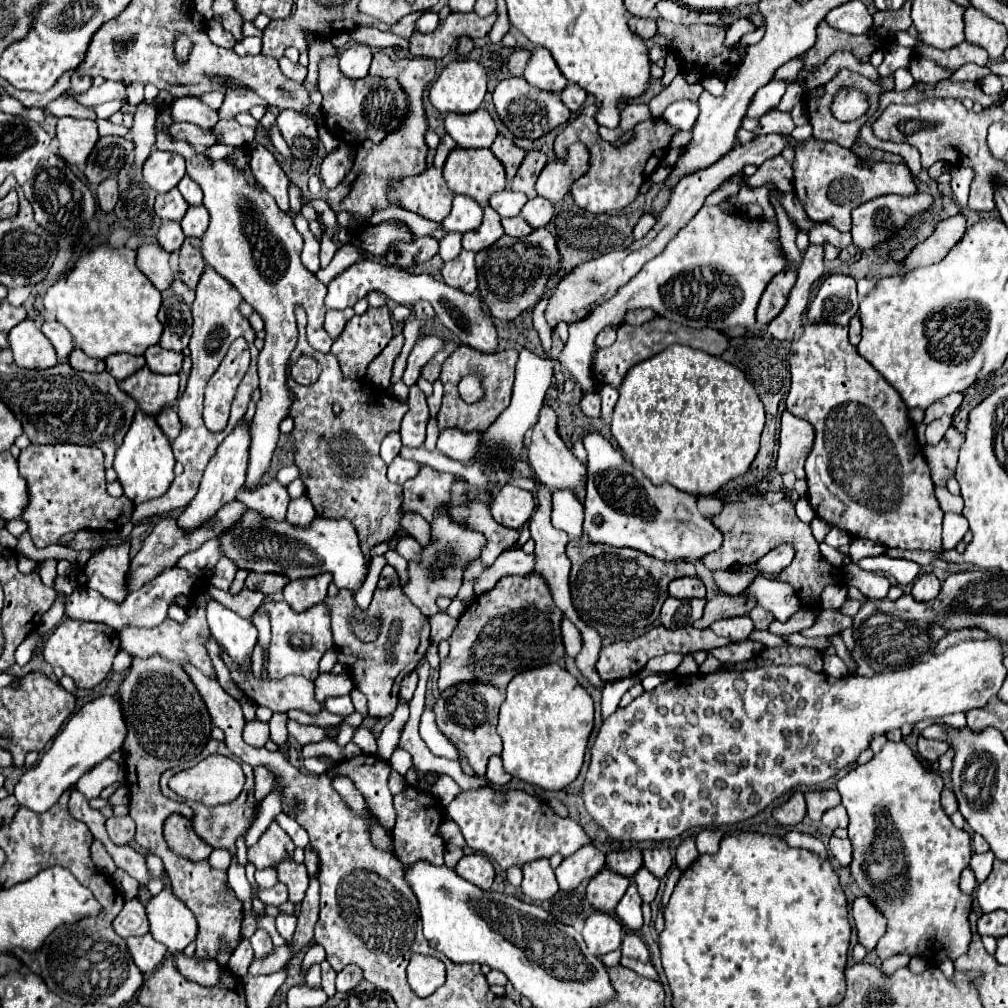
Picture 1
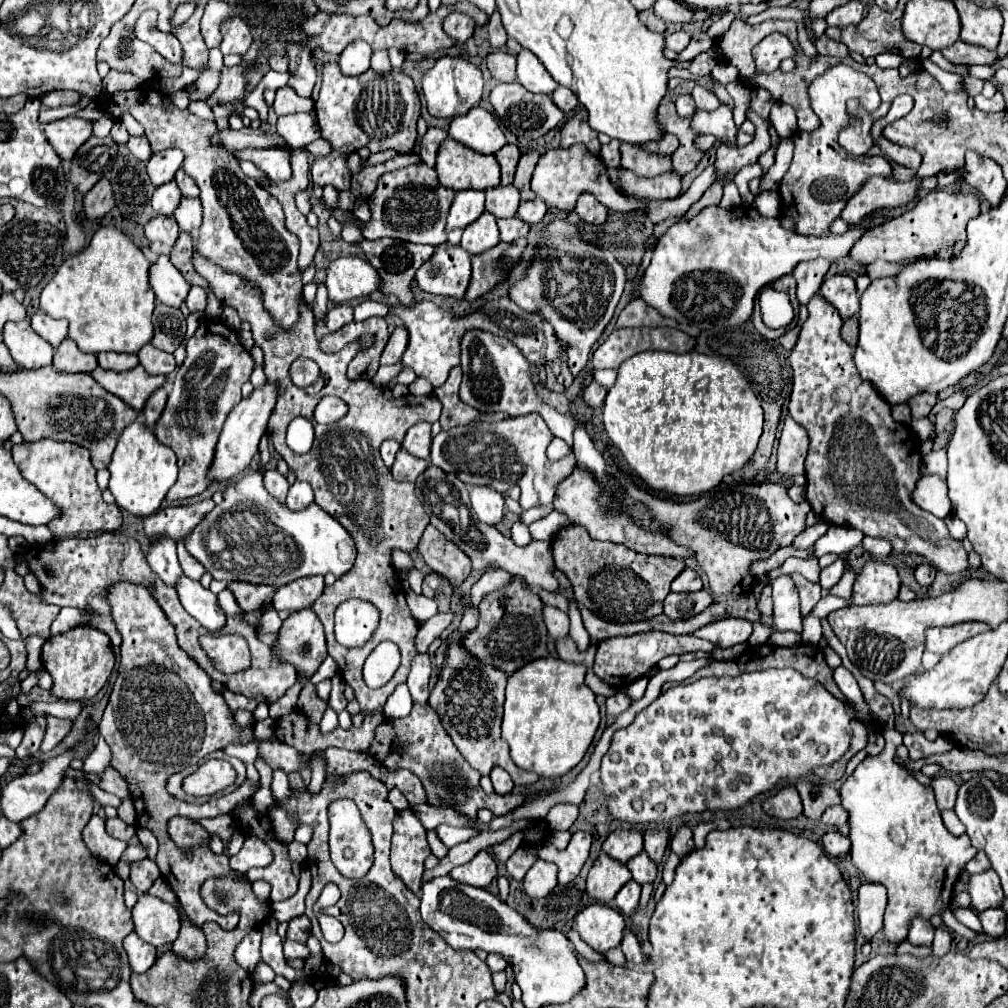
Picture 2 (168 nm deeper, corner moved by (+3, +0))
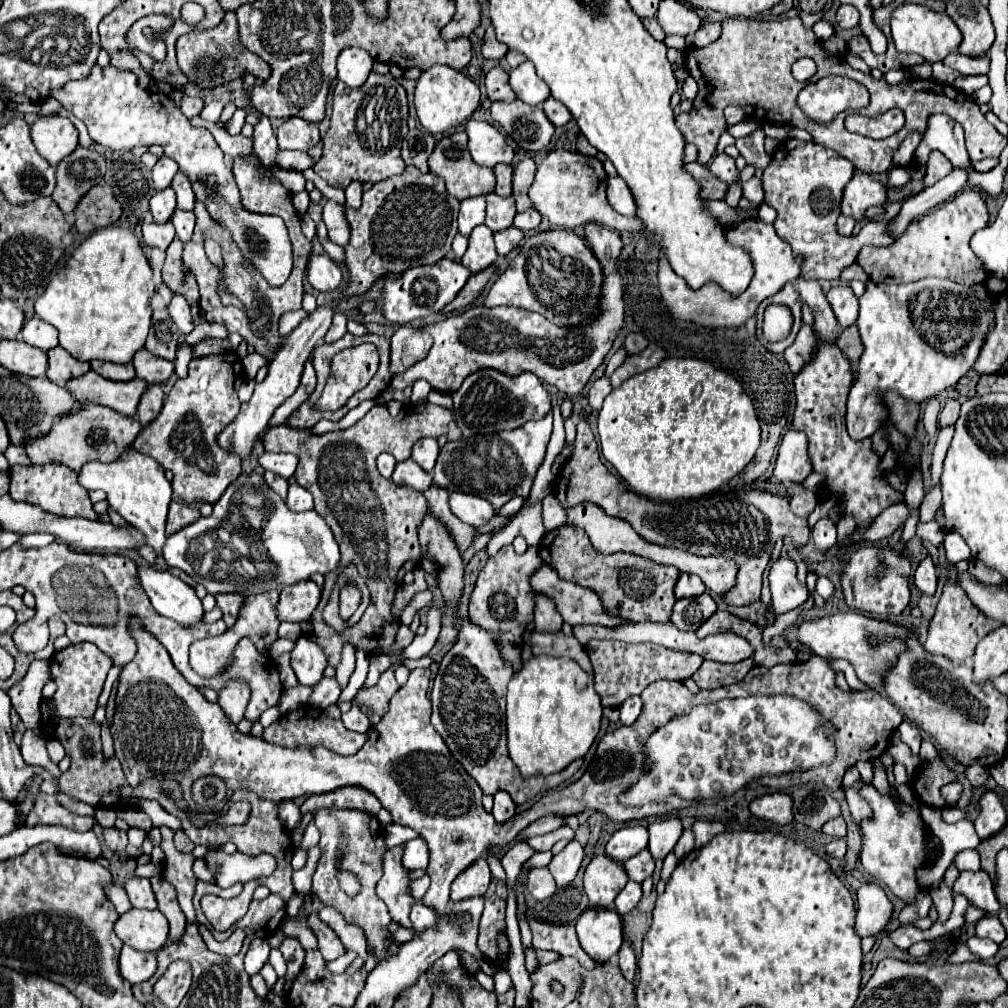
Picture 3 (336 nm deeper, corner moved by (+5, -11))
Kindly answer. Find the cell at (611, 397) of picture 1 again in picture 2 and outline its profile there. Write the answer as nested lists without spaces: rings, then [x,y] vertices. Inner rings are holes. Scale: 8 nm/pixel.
[[[601,368],[601,370],[595,370],[595,380],[599,384],[603,384],[605,388],[611,388],[615,384],[615,378],[617,378],[617,370],[613,368]]]

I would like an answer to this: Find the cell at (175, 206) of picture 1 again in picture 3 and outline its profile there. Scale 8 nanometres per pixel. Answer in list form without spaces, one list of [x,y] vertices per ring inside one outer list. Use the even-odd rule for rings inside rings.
[[[171,187],[157,191],[151,197],[151,215],[155,223],[167,223],[175,211],[175,191]]]

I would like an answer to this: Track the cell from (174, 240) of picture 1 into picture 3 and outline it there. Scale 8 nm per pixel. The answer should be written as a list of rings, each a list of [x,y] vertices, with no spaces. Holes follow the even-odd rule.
[[[145,223],[143,225],[143,241],[149,247],[159,247],[161,251],[165,251],[169,247],[169,243],[175,237],[175,229],[171,223]]]

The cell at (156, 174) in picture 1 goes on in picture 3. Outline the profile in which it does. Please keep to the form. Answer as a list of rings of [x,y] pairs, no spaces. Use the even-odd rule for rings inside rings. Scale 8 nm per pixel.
[[[159,159],[153,167],[153,185],[157,191],[167,189],[177,173],[177,163],[173,159]]]

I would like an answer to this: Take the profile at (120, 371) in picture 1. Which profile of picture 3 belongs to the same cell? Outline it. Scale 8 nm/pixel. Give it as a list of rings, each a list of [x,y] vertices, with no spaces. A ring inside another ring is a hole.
[[[91,361],[91,369],[95,369],[99,375],[111,381],[129,381],[135,377],[133,363],[117,365],[117,363],[107,363],[107,361]]]

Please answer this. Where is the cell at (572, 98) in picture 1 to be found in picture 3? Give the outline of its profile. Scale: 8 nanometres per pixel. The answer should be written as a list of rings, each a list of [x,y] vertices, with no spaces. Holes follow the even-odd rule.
[[[547,99],[545,103],[543,103],[543,109],[545,109],[545,115],[549,117],[549,121],[553,123],[553,125],[565,125],[569,119],[571,119],[571,113],[567,111],[567,107],[563,107],[563,103],[559,103],[557,99]]]

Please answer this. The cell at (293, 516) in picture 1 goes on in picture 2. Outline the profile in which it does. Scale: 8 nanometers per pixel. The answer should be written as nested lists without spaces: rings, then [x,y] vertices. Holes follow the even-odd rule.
[[[295,482],[291,488],[289,488],[289,494],[287,494],[287,500],[285,504],[291,508],[291,510],[301,510],[305,506],[309,506],[313,502],[313,488],[307,484],[307,482]]]

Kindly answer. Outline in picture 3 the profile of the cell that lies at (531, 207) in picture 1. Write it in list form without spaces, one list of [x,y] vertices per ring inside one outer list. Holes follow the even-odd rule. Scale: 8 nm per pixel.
[[[527,209],[527,211],[515,215],[515,223],[513,223],[513,225],[519,227],[521,231],[529,233],[529,231],[535,231],[535,229],[539,227],[539,223],[541,223],[539,211],[537,211],[537,209]]]

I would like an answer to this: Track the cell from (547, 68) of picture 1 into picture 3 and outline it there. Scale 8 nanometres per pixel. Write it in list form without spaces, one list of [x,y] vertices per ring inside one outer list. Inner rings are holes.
[[[525,61],[519,67],[511,69],[509,83],[517,97],[527,105],[541,105],[549,97],[547,85],[535,75],[535,67],[531,61]]]

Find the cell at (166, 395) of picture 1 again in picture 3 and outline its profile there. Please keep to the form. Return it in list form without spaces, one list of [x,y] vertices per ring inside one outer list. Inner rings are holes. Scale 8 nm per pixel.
[[[89,371],[79,379],[71,379],[71,383],[67,385],[67,389],[75,395],[77,401],[99,403],[115,409],[125,417],[133,417],[137,413],[141,395],[143,391],[147,391],[147,387],[149,383],[143,383],[143,379],[139,377],[119,383],[119,381],[107,381],[95,371]]]

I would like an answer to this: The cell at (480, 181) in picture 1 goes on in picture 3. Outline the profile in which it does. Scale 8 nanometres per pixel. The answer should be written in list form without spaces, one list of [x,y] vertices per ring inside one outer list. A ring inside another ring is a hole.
[[[459,131],[459,133],[453,133],[453,135],[449,135],[449,137],[443,137],[443,139],[435,145],[435,151],[433,151],[431,157],[429,157],[431,173],[437,175],[437,177],[443,177],[449,195],[457,197],[459,201],[461,201],[461,199],[469,199],[469,197],[471,197],[469,193],[491,193],[491,191],[495,189],[495,173],[493,173],[493,169],[477,165],[477,163],[471,159],[469,151],[463,149],[463,147],[467,147],[467,135],[465,135],[463,131]]]

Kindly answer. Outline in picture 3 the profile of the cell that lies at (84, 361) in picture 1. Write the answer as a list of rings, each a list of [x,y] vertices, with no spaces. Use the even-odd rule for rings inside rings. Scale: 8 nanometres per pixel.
[[[53,347],[49,353],[49,369],[47,369],[47,377],[65,387],[71,379],[85,375],[91,367],[89,363],[83,363],[79,359],[75,359],[71,353],[67,353],[63,347]]]

